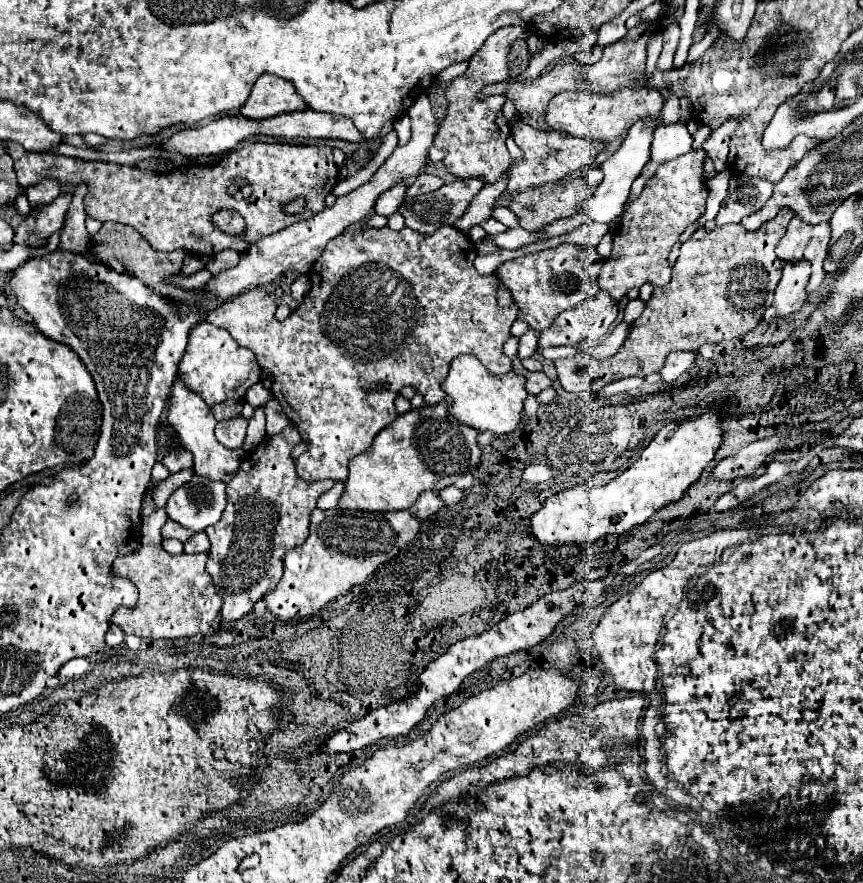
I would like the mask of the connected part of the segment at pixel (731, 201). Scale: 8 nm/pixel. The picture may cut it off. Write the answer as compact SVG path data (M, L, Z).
M734 176L728 188L728 196L724 198L720 212L716 216L716 224L732 224L742 222L742 218L750 216L758 208L764 206L764 202L772 196L772 184L762 178L750 178L750 176Z

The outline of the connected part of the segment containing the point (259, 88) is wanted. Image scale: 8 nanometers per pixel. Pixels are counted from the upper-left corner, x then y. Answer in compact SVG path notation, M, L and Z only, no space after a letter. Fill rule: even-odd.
M262 74L238 112L244 114L244 118L264 120L284 112L296 112L306 108L306 102L296 94L290 82L272 74Z

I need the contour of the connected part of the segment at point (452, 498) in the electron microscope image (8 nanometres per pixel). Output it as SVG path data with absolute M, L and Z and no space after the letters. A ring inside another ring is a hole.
M452 485L441 490L439 495L447 506L451 506L461 501L464 493L462 490Z

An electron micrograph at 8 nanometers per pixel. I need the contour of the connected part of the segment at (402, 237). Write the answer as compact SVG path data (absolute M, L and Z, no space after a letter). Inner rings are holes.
M388 226L384 228L348 228L346 232L342 232L340 236L336 236L332 242L328 242L324 254L320 256L320 260L312 266L310 272L310 294L308 300L304 300L298 310L294 310L284 322L278 322L274 318L274 298L266 292L260 292L260 288L238 294L236 298L232 298L230 302L220 304L214 312L208 314L208 322L228 330L232 334L234 340L238 340L240 346L250 348L256 354L256 360L260 364L260 368L264 372L270 372L274 376L274 384L272 384L272 396L280 402L280 406L284 408L286 416L290 418L290 422L298 428L302 440L310 440L310 448L306 454L302 454L296 460L296 472L300 478L314 482L314 480L324 480L330 478L334 482L346 482L348 478L348 464L354 456L360 456L364 452L368 452L368 446L372 446L374 436L388 426L394 418L396 418L396 408L394 408L394 400L400 392L400 388L404 386L412 386L414 390L418 390L418 394L424 396L424 402L428 406L438 404L446 394L442 392L442 382L448 374L448 366L450 362L458 356L458 354L476 354L480 358L480 362L492 372L492 374L506 374L510 368L510 358L504 356L502 352L502 344L510 338L510 326L514 324L514 320L518 318L518 306L510 306L510 308L500 308L498 300L496 300L496 288L498 288L498 278L492 276L480 276L474 270L474 258L468 258L468 254L472 252L472 242L468 240L466 234L462 234L458 228L454 226L442 226L438 228L432 236L420 236L420 232L412 232L408 226L404 226L402 230L392 230Z

